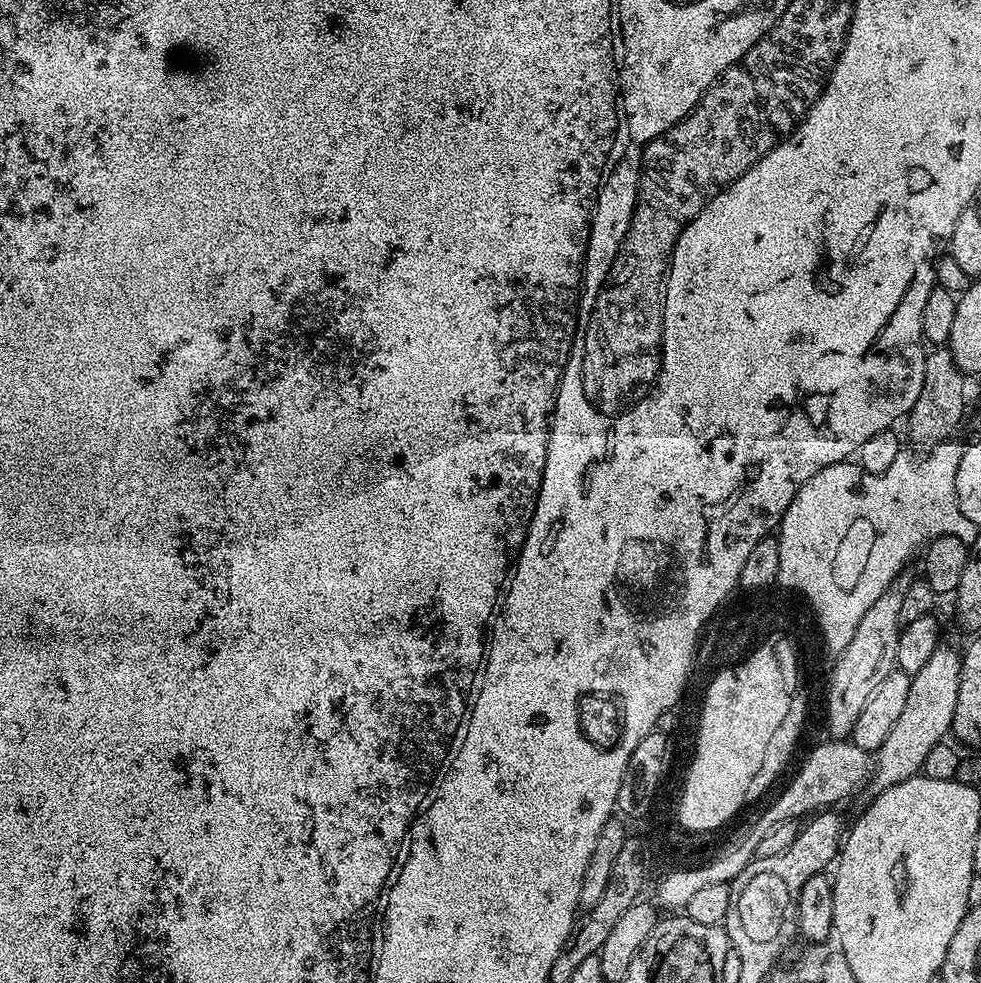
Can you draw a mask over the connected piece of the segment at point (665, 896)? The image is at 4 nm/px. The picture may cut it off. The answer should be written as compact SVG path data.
M829 738L815 746L817 748L801 762L800 769L795 769L796 783L790 790L783 789L775 797L776 807L772 808L771 812L768 812L768 815L760 820L760 824L739 838L736 847L725 852L724 856L716 860L710 868L701 869L700 872L671 876L671 879L667 880L664 887L660 889L661 903L659 907L661 909L684 909L686 902L690 902L690 898L695 892L706 886L714 886L714 882L731 885L732 880L738 878L738 874L742 874L742 870L746 870L748 863L755 859L756 855L752 853L752 848L758 850L756 841L762 840L767 832L774 830L774 826L782 826L782 822L787 820L799 821L801 818L807 818L821 810L831 809L836 806L839 800L850 799L859 790L860 783L869 779L874 768L873 761L870 759L869 753L858 750L858 746L854 746L851 739Z

